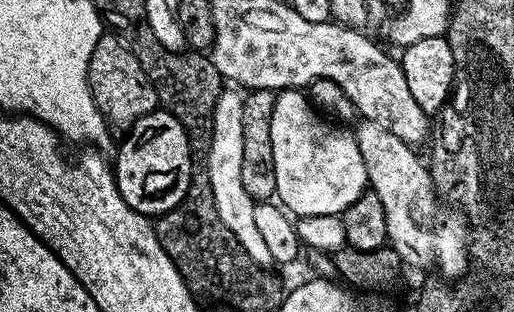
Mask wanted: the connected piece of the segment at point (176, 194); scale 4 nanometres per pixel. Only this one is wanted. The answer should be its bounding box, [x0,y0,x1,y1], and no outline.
[114,108,194,216]

